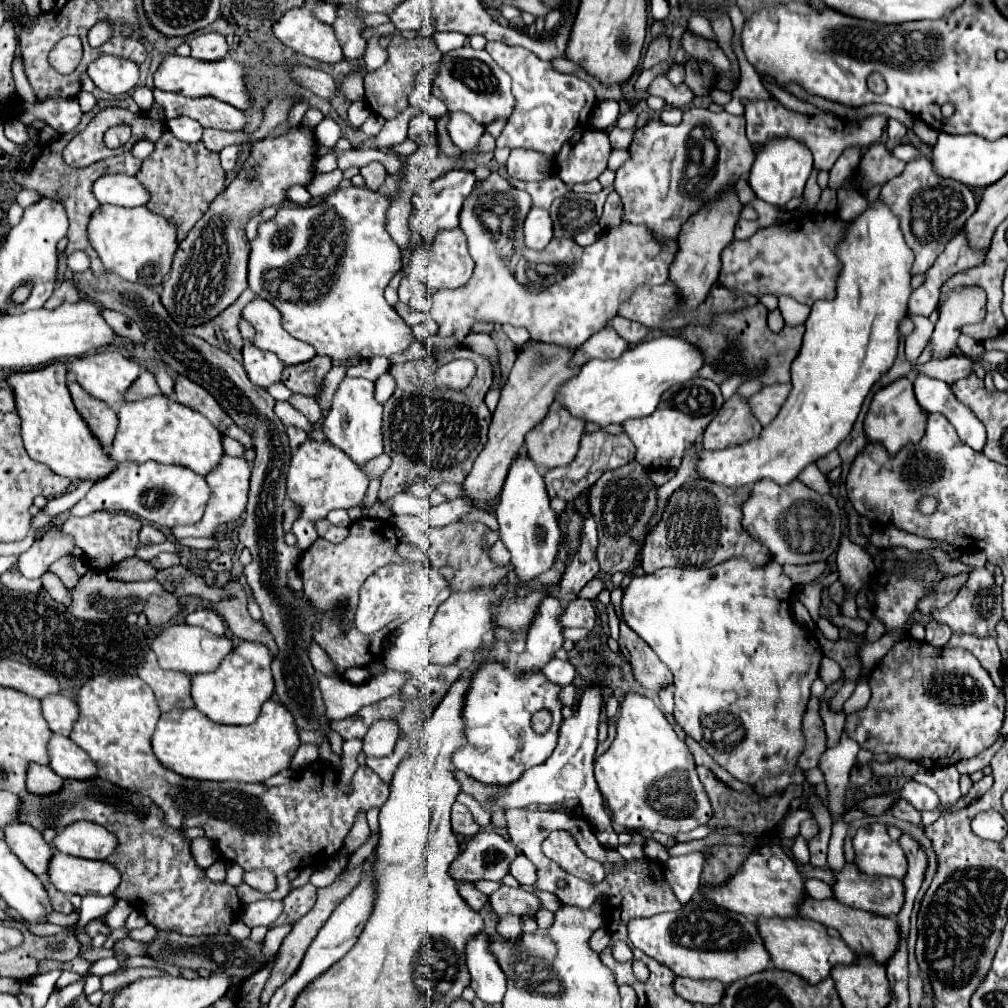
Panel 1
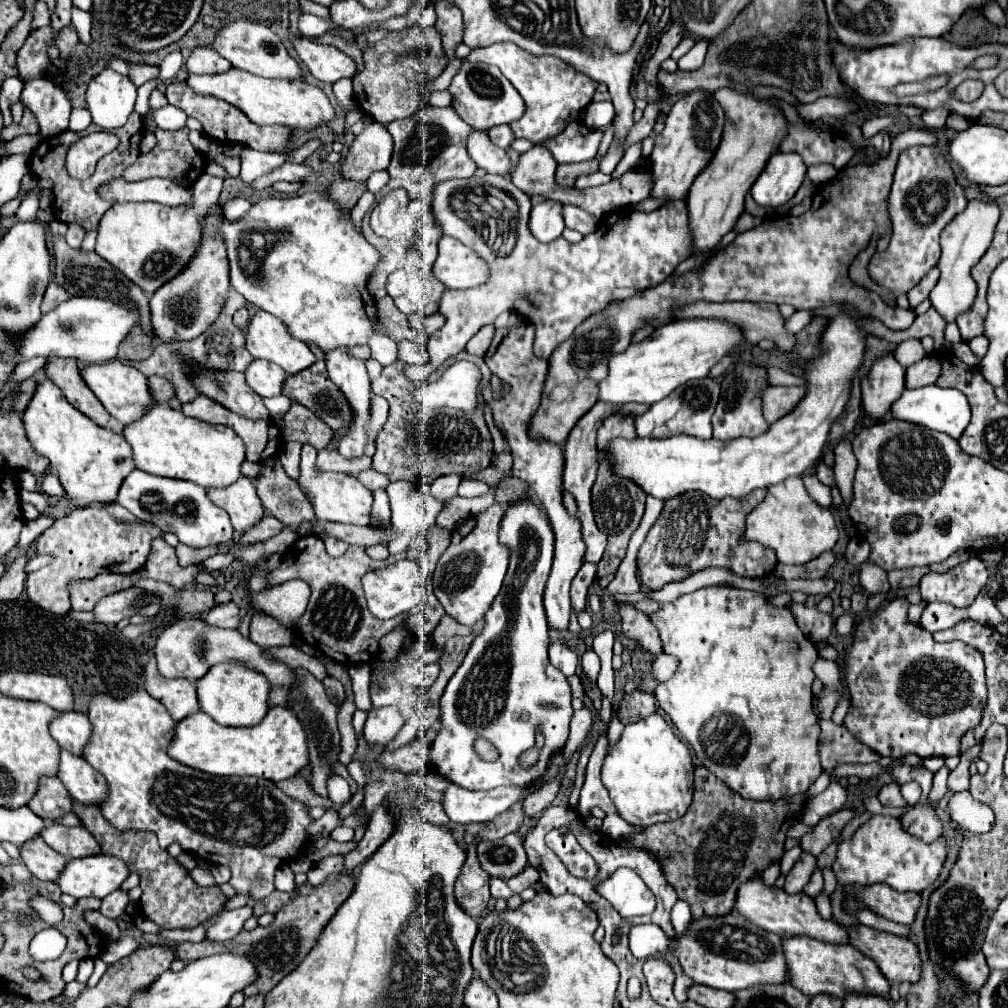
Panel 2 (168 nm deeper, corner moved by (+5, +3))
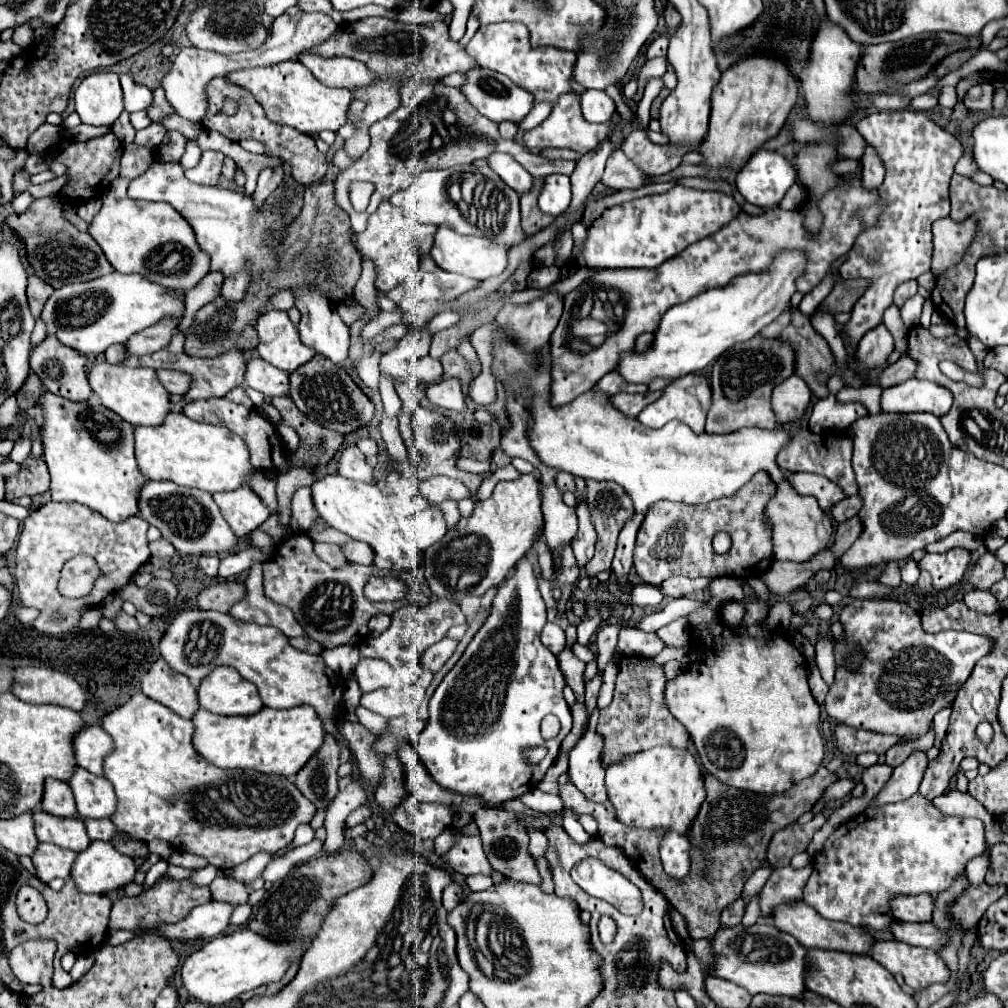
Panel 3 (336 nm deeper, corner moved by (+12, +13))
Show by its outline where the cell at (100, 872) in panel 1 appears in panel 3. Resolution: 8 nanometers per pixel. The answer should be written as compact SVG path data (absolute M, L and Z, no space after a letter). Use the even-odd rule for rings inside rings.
M92 841L90 847L78 853L72 867L72 879L84 893L112 893L128 883L134 883L136 863L120 853L112 843Z

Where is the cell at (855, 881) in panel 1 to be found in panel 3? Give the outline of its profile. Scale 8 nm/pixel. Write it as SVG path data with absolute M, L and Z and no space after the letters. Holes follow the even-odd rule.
M902 895L892 899L892 913L898 921L906 923L926 923L932 921L934 899L930 895Z

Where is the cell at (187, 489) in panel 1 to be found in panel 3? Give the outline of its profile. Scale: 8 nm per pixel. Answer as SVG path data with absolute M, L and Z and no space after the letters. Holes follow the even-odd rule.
M148 481L140 489L140 517L158 527L162 537L184 555L228 555L238 545L238 537L228 527L212 495L192 487L180 487L170 481Z

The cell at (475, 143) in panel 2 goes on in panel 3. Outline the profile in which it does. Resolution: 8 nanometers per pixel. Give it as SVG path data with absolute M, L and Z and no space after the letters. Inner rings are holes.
M492 153L488 157L490 167L496 171L496 175L508 185L512 187L516 193L528 193L532 189L532 181L534 177L510 155L504 153Z

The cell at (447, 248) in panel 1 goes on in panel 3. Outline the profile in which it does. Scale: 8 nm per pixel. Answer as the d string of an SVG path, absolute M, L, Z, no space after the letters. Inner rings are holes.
M438 227L430 257L444 271L460 273L464 277L482 281L482 279L496 277L496 275L504 273L504 269L508 265L508 247L498 245L492 239L484 239L484 237L476 237L476 235L458 235L456 231L452 231L448 227Z

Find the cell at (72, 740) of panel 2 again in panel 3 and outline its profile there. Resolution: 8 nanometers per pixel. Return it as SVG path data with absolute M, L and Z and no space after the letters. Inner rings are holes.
M86 727L74 737L74 751L82 769L104 777L104 759L112 753L112 737L102 727Z

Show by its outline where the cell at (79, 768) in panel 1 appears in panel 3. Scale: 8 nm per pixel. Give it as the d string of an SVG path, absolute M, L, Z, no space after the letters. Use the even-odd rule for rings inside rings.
M76 769L68 783L74 791L78 815L86 819L110 819L116 811L116 793L108 779Z

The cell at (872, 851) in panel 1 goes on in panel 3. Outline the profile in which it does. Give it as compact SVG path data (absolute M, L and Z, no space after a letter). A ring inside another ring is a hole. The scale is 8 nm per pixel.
M920 793L912 795L910 799L906 801L898 801L898 803L890 803L890 805L884 805L880 809L866 809L864 813L856 815L854 819L850 819L848 823L840 825L824 843L824 849L812 859L814 863L814 871L804 887L804 903L808 903L810 907L814 907L824 919L830 919L830 921L842 921L842 923L848 923L848 925L854 925L854 927L870 927L874 931L890 931L890 923L894 921L894 915L890 911L890 901L898 895L920 895L920 893L928 893L928 895L938 895L942 891L946 891L966 869L966 863L978 855L982 855L984 851L988 849L986 845L986 837L984 837L984 823L980 819L974 819L974 817L952 817L952 815L944 815L940 813L940 809L936 809L932 805L932 801L928 799L922 799Z

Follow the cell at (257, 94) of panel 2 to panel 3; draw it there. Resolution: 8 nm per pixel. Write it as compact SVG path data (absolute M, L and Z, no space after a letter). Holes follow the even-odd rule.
M282 61L270 67L242 69L226 75L232 83L252 91L256 101L264 107L270 121L278 125L288 125L304 135L314 135L320 131L338 131L348 121L348 109L354 95L346 89L332 89L322 85L300 61Z

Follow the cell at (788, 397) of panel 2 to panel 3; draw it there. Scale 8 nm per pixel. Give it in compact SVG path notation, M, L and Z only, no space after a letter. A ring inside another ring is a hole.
M792 375L790 379L782 381L772 393L772 409L778 417L778 423L784 425L800 421L806 415L810 399L812 391L798 375Z

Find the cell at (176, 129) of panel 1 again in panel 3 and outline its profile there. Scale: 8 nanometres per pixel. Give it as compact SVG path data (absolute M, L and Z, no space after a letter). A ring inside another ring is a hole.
M120 75L120 83L122 83L122 93L124 93L124 109L128 113L150 107L152 91L148 87L134 83L130 75Z

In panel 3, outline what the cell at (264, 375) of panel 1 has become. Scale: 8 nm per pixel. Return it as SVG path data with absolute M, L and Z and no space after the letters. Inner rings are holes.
M254 357L246 365L246 385L264 393L268 399L286 397L290 391L290 381L284 371L272 367L260 357Z

